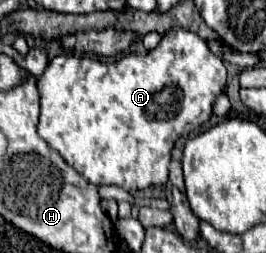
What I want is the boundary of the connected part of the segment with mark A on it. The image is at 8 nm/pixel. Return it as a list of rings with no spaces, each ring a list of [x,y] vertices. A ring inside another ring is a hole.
[[[171,28],[157,48],[145,54],[123,54],[113,62],[59,54],[39,78],[41,114],[37,132],[49,148],[59,152],[89,182],[120,186],[128,192],[143,190],[167,182],[173,144],[211,118],[213,102],[223,92],[225,82],[227,70],[223,60],[209,50],[203,38],[183,28]]]

